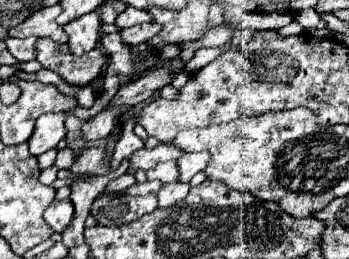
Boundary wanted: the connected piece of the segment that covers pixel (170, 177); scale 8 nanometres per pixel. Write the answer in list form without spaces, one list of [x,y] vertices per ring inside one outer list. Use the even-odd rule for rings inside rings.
[[[165,161],[155,165],[155,169],[147,171],[147,179],[159,179],[161,183],[175,183],[179,181],[179,169],[175,161]]]

